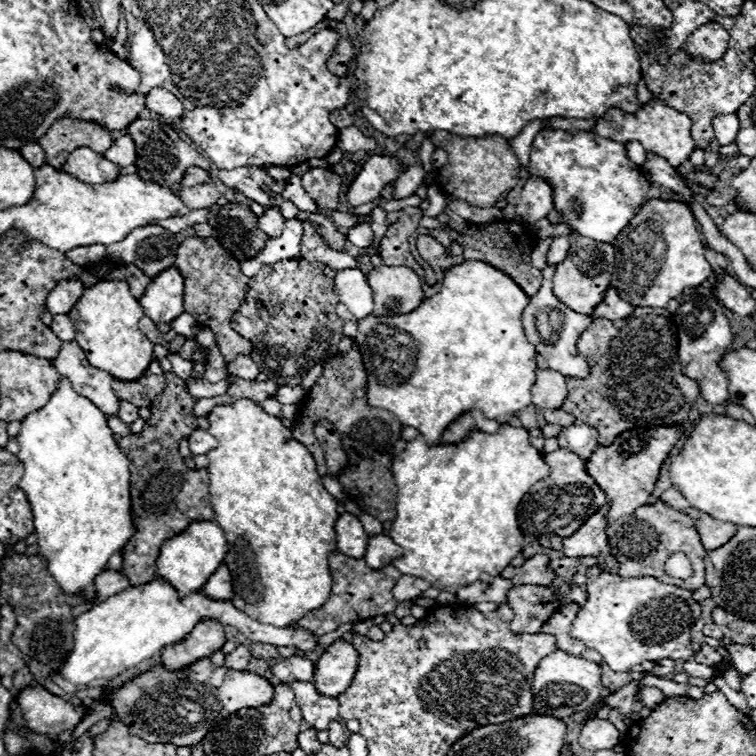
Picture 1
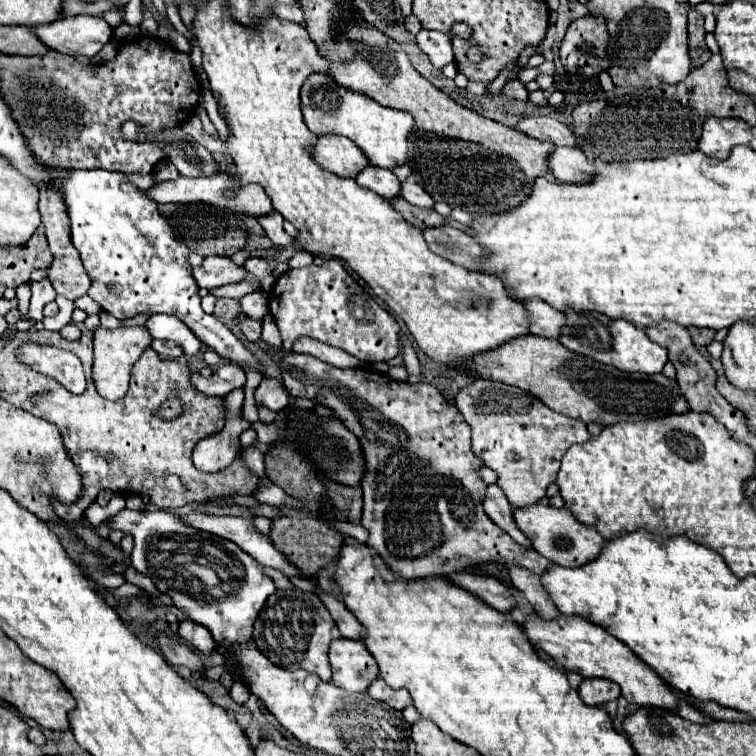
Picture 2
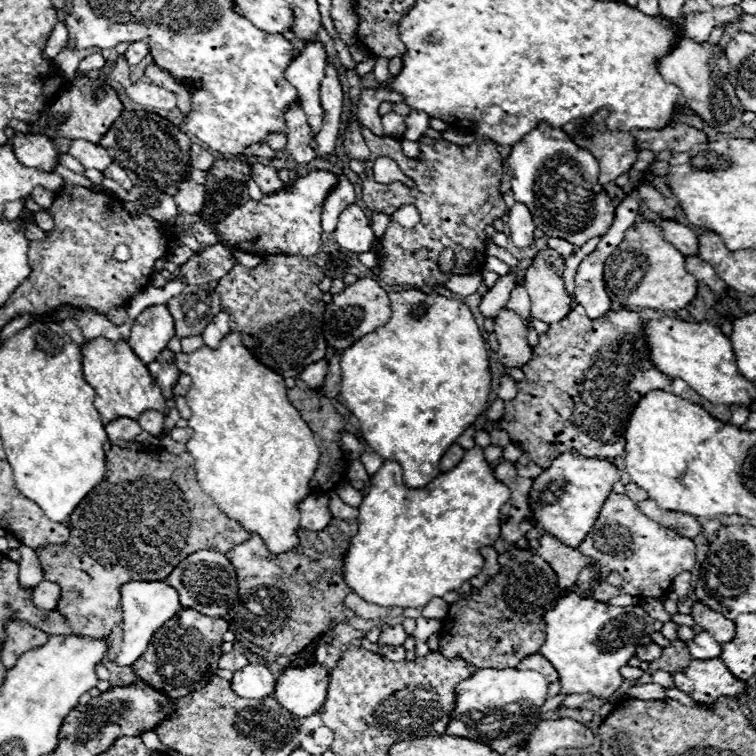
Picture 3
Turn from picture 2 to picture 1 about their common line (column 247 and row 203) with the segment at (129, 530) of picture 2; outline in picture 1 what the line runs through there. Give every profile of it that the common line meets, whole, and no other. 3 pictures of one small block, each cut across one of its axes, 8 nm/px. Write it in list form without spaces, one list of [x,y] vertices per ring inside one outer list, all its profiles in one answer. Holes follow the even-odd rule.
[[[542,130],[536,134],[532,150],[530,150],[530,176],[544,178],[552,188],[554,198],[554,210],[562,214],[564,224],[572,228],[576,236],[600,240],[600,242],[612,242],[618,232],[630,222],[630,218],[638,212],[638,208],[644,204],[646,194],[650,190],[650,182],[646,180],[640,166],[636,166],[626,156],[626,144],[596,136],[594,132],[584,130]]]

